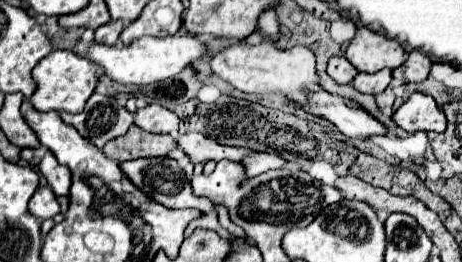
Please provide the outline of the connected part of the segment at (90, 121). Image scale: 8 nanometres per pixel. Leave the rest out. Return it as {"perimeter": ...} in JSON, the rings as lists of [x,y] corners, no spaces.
{"perimeter":[[[93,94],[83,112],[69,114],[59,112],[61,118],[75,126],[83,138],[93,142],[97,148],[103,148],[109,140],[127,134],[129,126],[133,126],[133,114],[117,102],[113,96]]]}

